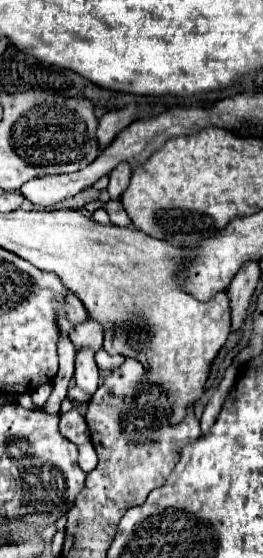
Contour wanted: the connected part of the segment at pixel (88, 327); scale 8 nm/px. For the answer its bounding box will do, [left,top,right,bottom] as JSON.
[70,319,104,351]

